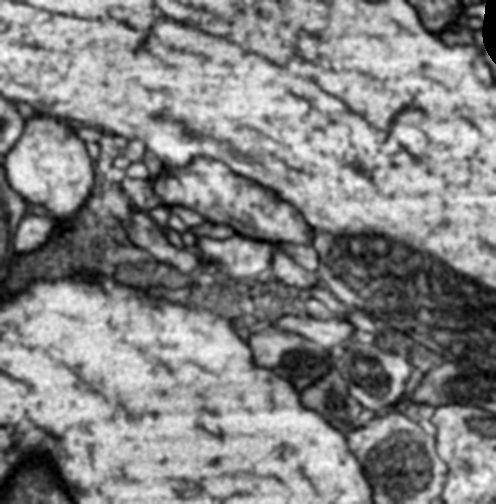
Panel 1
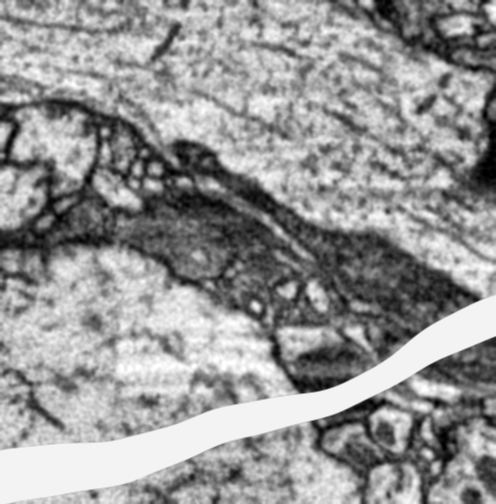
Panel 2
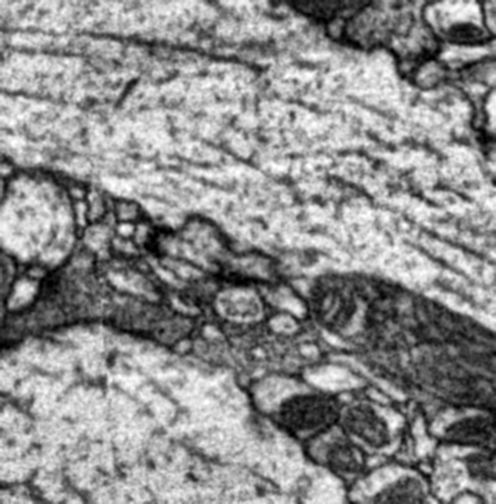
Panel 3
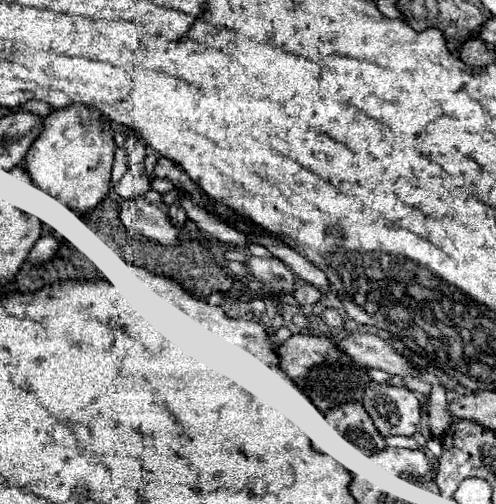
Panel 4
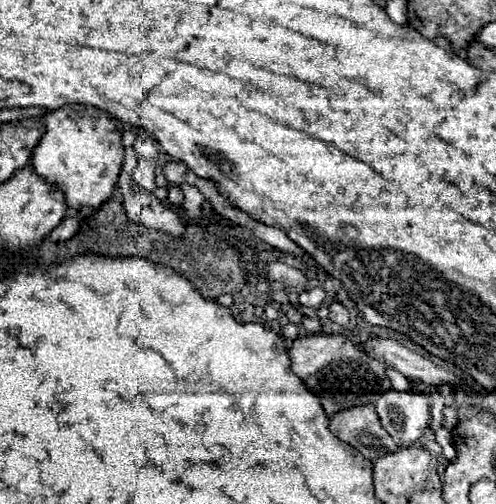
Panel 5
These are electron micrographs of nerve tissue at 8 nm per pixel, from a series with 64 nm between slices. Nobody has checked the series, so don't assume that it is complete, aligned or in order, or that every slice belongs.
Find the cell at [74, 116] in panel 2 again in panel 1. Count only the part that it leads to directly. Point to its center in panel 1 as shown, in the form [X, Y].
[50, 167]

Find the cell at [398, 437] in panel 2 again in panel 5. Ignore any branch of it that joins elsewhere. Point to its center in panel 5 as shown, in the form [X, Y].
[405, 415]

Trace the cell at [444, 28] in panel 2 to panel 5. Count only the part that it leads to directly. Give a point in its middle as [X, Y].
[495, 35]

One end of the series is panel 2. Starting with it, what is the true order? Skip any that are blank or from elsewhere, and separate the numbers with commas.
2, 5, 4, 3, 1

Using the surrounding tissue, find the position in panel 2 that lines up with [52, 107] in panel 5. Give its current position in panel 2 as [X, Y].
[28, 105]

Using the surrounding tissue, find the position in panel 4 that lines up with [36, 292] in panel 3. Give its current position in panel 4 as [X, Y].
[55, 253]

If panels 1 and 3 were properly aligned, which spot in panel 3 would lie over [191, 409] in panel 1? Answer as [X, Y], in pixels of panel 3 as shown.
[190, 463]

